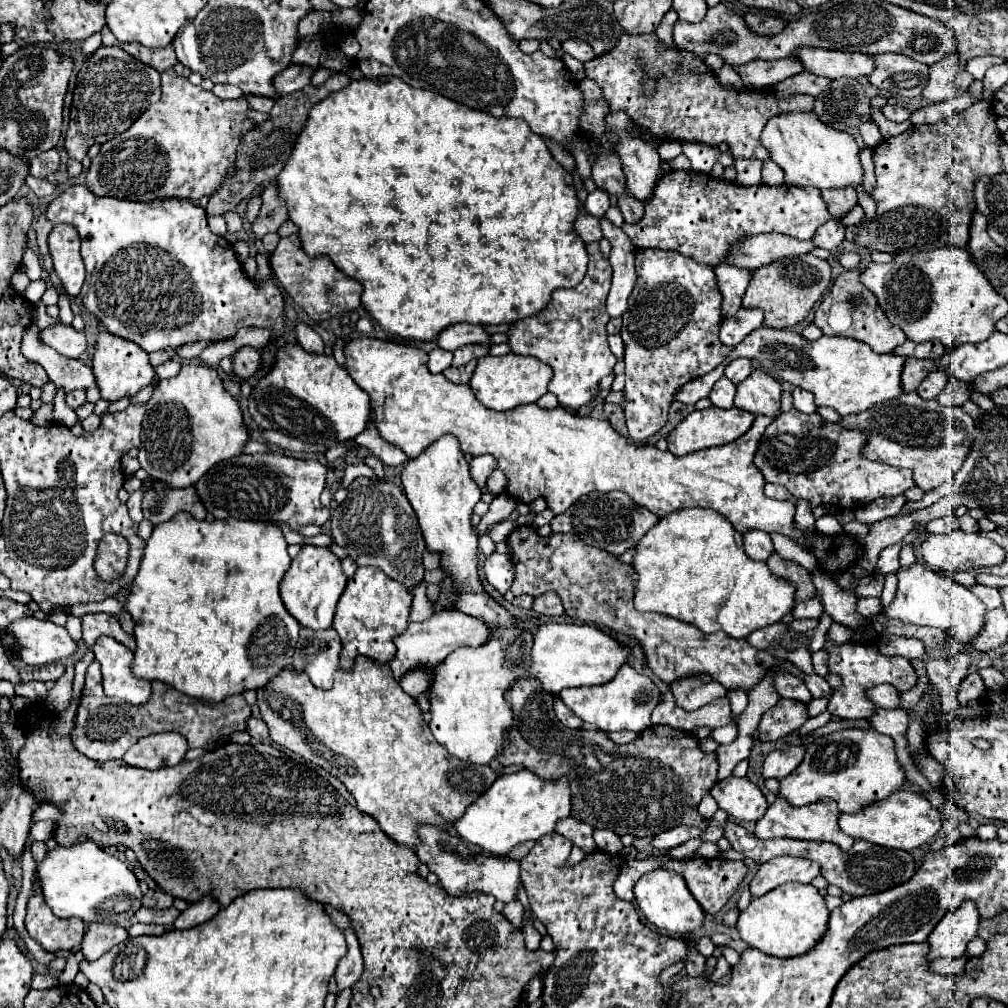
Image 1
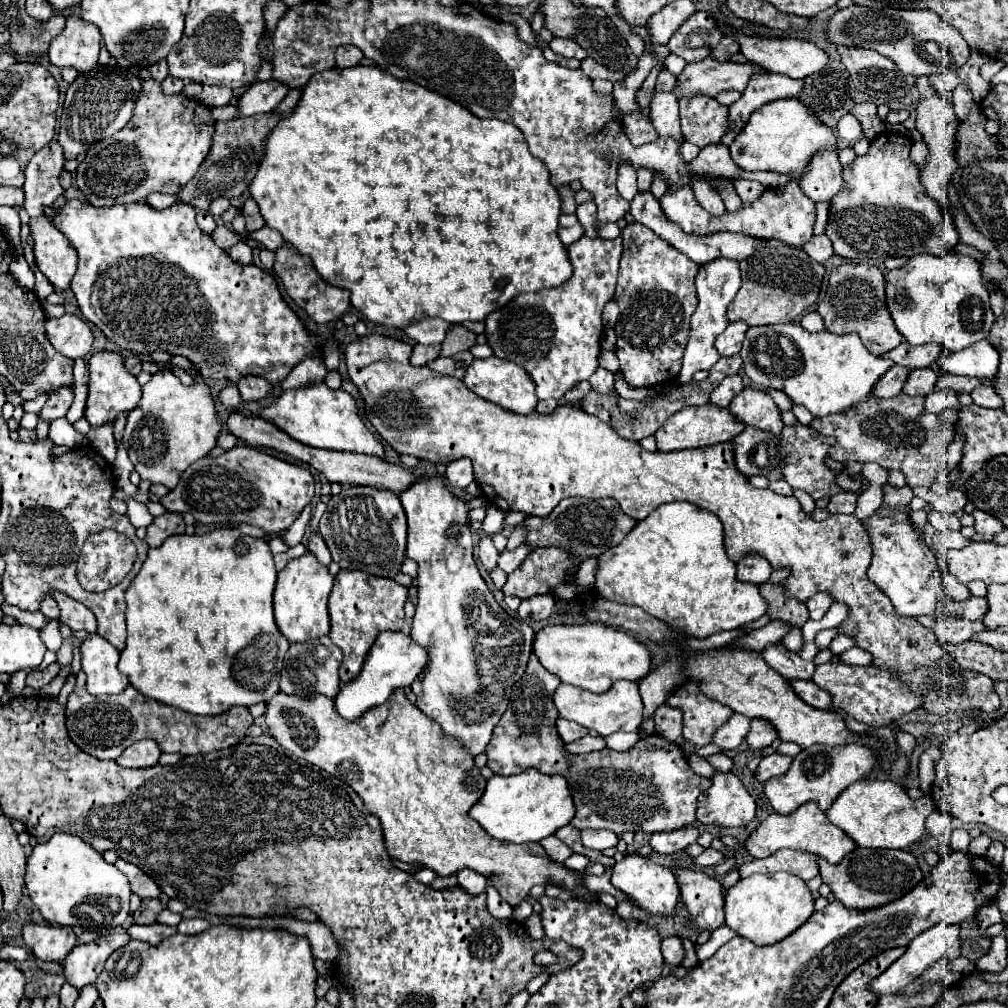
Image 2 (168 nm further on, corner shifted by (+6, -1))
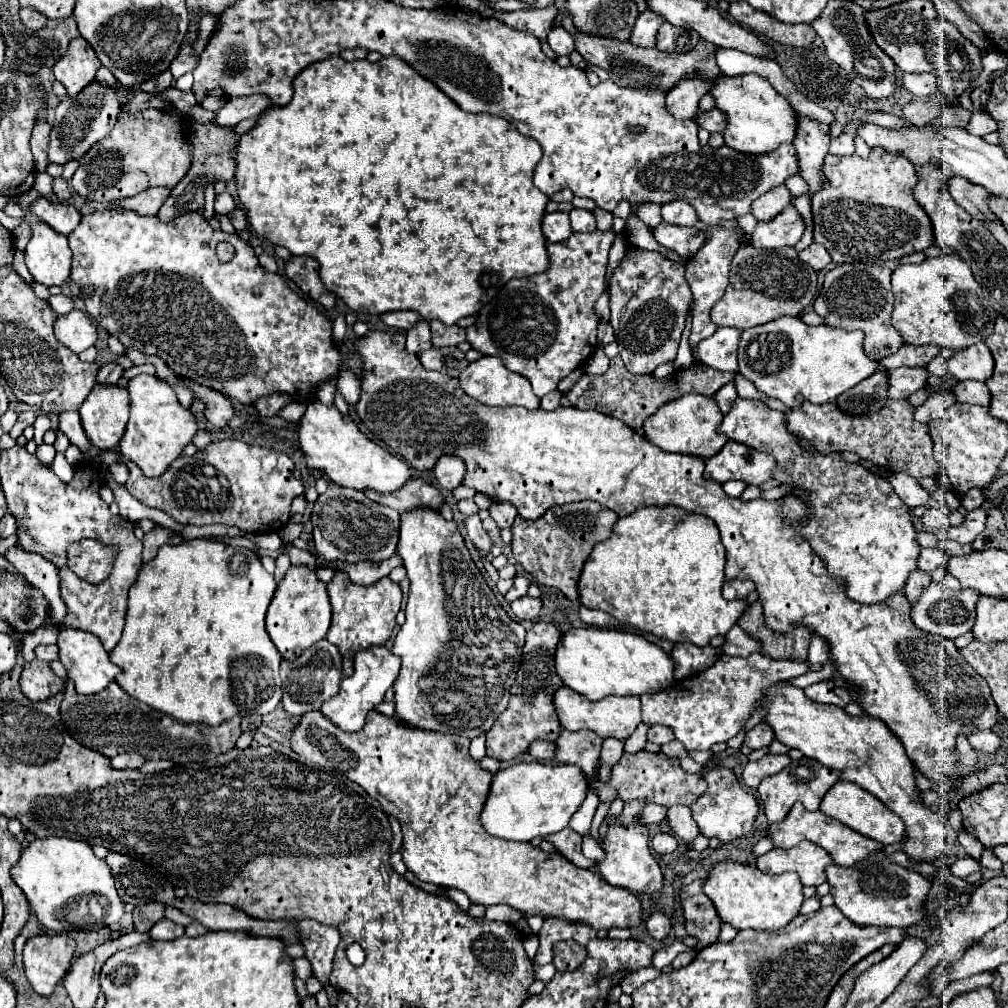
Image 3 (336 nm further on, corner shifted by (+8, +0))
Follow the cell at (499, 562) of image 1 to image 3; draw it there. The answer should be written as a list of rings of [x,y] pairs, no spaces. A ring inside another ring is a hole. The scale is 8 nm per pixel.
[[[470,516],[470,518],[464,520],[464,524],[466,524],[468,536],[470,536],[472,544],[476,546],[476,550],[478,550],[482,556],[486,556],[486,554],[490,552],[490,548],[492,548],[492,540],[490,540],[488,532],[482,528],[480,518],[478,518],[478,516]]]

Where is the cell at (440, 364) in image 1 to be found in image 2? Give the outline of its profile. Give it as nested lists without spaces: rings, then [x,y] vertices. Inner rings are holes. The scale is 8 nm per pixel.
[[[414,345],[412,349],[412,357],[410,363],[412,365],[426,365],[428,361],[436,359],[440,355],[440,345]]]

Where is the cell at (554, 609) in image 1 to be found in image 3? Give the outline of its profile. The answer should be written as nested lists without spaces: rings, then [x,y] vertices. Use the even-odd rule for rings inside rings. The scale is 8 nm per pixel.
[[[524,596],[524,598],[518,598],[514,604],[510,604],[514,616],[524,622],[524,620],[536,620],[540,610],[542,610],[542,598],[530,598],[530,596]]]

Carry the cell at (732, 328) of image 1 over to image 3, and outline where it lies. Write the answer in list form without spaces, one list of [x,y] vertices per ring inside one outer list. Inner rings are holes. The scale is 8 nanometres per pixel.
[[[718,328],[710,338],[702,340],[696,346],[696,358],[712,366],[716,370],[738,370],[736,362],[736,352],[738,352],[738,340],[740,340],[740,330],[734,328]]]

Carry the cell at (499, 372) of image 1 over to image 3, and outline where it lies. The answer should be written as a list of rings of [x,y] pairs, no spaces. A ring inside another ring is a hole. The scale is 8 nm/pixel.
[[[482,356],[480,360],[470,362],[468,368],[460,374],[460,386],[468,396],[484,402],[486,406],[524,406],[528,410],[534,410],[540,404],[540,400],[532,392],[530,382],[526,382],[526,378],[522,378],[520,374],[510,372],[498,356]]]

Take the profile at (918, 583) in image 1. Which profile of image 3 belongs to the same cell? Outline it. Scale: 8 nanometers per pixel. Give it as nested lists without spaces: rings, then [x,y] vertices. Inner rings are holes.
[[[736,398],[730,412],[724,414],[720,430],[730,440],[742,442],[750,448],[756,448],[756,450],[762,450],[762,452],[774,456],[774,460],[778,464],[774,468],[776,482],[780,482],[782,486],[794,484],[794,486],[800,486],[806,492],[810,492],[806,506],[812,508],[814,514],[808,516],[808,522],[802,524],[802,528],[798,532],[812,544],[814,552],[824,558],[828,572],[834,578],[842,578],[848,582],[846,594],[852,600],[858,600],[864,604],[886,602],[890,596],[894,596],[906,588],[908,576],[918,568],[918,554],[922,548],[918,546],[918,540],[916,540],[916,528],[912,522],[914,516],[906,504],[900,506],[900,498],[888,480],[872,474],[862,464],[844,462],[838,452],[820,454],[820,452],[802,450],[798,446],[798,438],[794,434],[790,434],[790,430],[786,430],[784,414],[768,408],[760,400]]]

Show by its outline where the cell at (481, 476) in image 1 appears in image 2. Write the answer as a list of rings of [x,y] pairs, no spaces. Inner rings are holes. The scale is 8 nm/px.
[[[462,457],[462,459],[456,459],[452,463],[448,463],[446,467],[446,481],[450,487],[454,489],[464,489],[468,487],[472,481],[474,481],[474,471],[472,471],[472,461]]]

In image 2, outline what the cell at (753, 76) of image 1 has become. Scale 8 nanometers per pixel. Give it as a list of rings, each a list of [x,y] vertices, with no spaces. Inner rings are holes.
[[[706,57],[698,63],[688,63],[684,71],[678,75],[674,95],[676,99],[694,97],[694,95],[708,95],[714,97],[720,91],[736,89],[744,91],[752,73],[764,71],[754,63],[720,63],[712,57]]]

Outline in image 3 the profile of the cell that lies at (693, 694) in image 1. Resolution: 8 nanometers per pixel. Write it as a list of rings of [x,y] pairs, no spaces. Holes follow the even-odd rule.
[[[654,724],[650,730],[648,730],[648,740],[662,746],[670,740],[674,740],[674,732],[668,728],[668,726],[662,726],[662,724]]]

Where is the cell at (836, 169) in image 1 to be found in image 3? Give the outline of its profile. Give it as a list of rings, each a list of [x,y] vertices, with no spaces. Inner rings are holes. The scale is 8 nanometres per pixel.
[[[758,74],[744,76],[722,76],[716,80],[712,88],[712,96],[716,98],[716,108],[728,114],[726,128],[726,146],[744,152],[744,154],[770,154],[778,150],[780,144],[794,142],[798,130],[798,116],[790,108],[788,100],[782,98],[768,80]]]

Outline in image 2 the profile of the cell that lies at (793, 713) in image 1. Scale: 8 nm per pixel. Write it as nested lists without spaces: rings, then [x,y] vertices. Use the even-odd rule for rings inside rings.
[[[752,719],[750,725],[752,727],[750,727],[750,733],[748,733],[746,741],[750,743],[752,749],[768,747],[776,739],[776,733],[772,731],[772,725],[770,723],[764,723],[764,719]]]

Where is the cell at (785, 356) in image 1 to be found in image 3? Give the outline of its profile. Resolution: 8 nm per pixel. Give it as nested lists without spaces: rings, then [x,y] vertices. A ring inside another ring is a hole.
[[[782,316],[768,324],[744,330],[738,348],[738,372],[760,392],[794,408],[802,400],[824,404],[860,384],[878,370],[862,348],[862,332],[844,332],[826,324],[808,326],[800,318]]]

